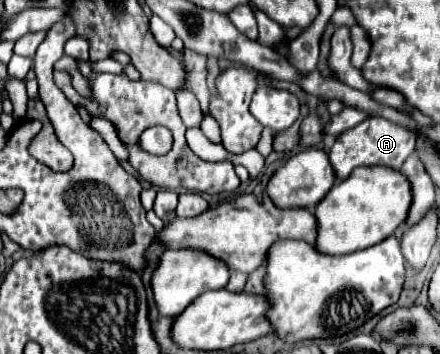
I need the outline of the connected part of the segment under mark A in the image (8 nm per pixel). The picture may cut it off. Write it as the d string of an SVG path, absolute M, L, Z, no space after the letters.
M367 117L363 123L359 123L357 127L343 131L337 141L333 143L331 151L329 151L329 159L331 165L335 169L337 179L345 179L349 177L349 173L355 167L363 167L363 165L385 165L391 169L401 169L403 161L415 151L415 133L407 131L405 127L399 127L397 123L391 123L387 119L379 119L379 117Z

